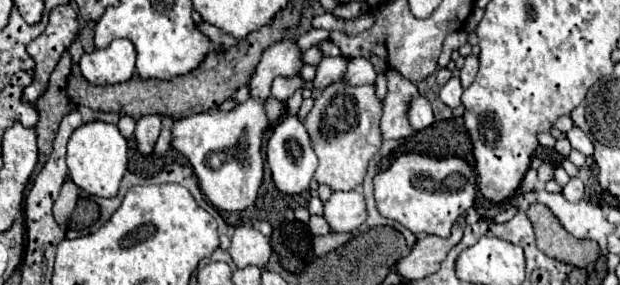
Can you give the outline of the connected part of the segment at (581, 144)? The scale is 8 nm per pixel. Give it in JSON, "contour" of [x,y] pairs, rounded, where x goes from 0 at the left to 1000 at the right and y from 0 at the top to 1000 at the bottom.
{"contour":[[[923,446],[923,453],[913,467],[913,481],[916,481],[916,495],[923,502],[923,516],[926,516],[926,523],[932,523],[935,537],[942,537],[945,551],[952,551],[952,544],[955,544],[955,530],[958,530],[955,495],[939,467],[939,453]]]}

